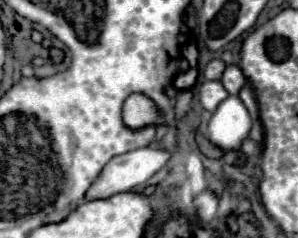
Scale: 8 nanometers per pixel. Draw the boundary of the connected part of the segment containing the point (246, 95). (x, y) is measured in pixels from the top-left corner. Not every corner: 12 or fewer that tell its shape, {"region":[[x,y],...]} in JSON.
{"region":[[248,85],[240,91],[240,99],[252,113],[258,117],[258,105],[254,93]]}

